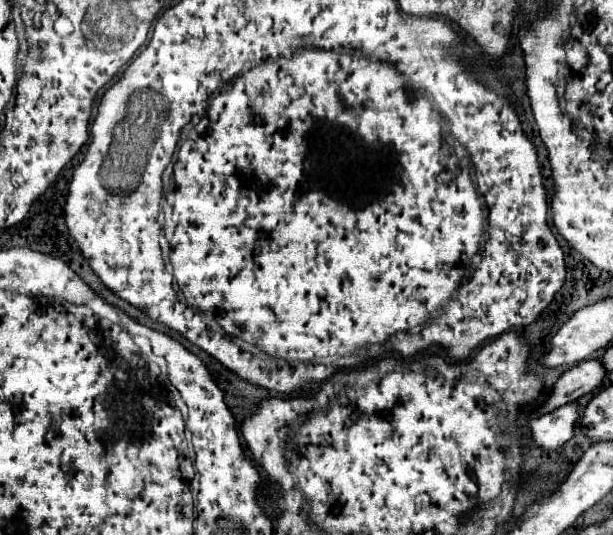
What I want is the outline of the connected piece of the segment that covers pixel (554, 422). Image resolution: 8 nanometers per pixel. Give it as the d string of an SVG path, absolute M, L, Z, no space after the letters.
M567 403L559 409L553 409L551 413L545 413L531 421L533 439L543 449L555 451L573 437L577 421L579 421L577 403Z

